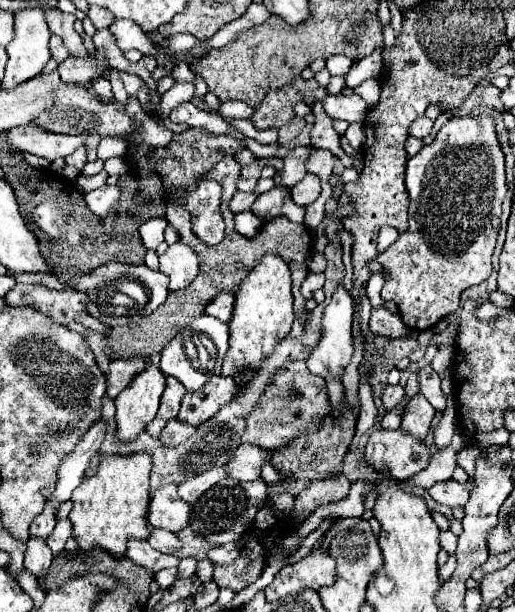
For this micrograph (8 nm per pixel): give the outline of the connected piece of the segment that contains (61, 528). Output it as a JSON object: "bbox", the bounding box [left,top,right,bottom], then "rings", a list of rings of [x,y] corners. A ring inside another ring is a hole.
{"bbox":[46,519,72,555],"rings":[[[68,519],[58,521],[56,527],[54,527],[54,531],[52,531],[52,535],[50,535],[48,541],[46,541],[54,555],[64,553],[64,545],[66,545],[66,541],[68,541],[70,535],[72,535],[72,523],[70,523]]]}

